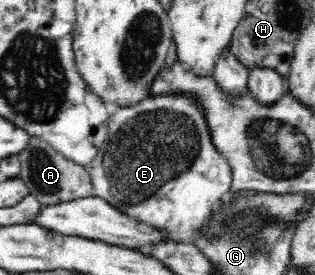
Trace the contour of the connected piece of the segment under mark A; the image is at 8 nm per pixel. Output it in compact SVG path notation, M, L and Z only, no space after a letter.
M30 135L26 146L17 155L20 161L19 176L26 183L29 193L36 196L41 205L58 204L59 201L74 200L74 197L94 195L86 167L64 158L40 137Z

